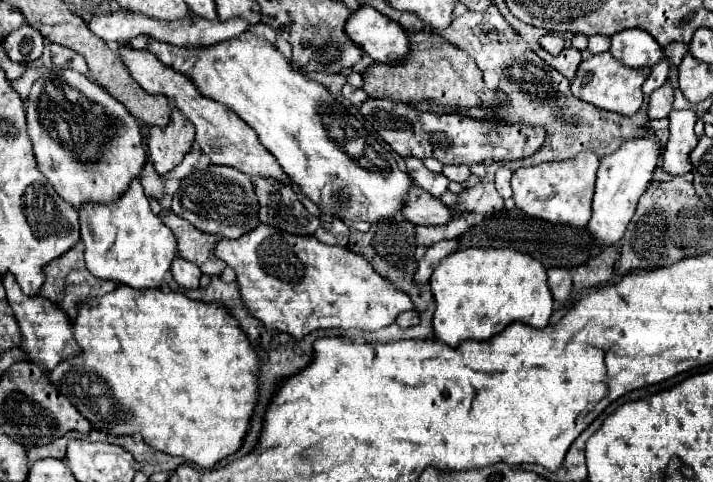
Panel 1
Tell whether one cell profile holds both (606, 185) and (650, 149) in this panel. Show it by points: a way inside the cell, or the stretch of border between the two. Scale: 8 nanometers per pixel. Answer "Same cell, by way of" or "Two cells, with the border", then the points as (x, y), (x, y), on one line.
Same cell, by way of (629, 165)

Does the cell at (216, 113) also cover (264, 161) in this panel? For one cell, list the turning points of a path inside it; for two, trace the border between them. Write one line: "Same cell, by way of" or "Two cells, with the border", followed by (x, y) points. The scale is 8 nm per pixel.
Same cell, by way of (243, 134)

